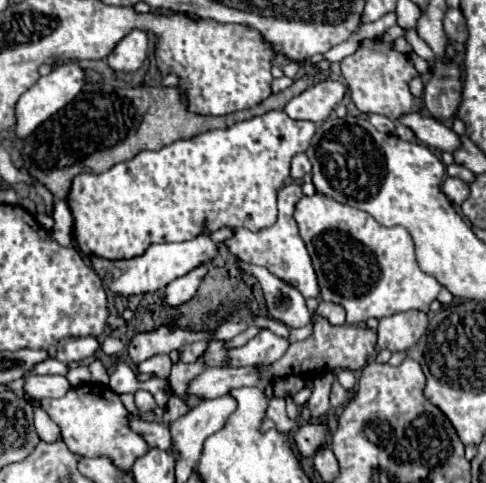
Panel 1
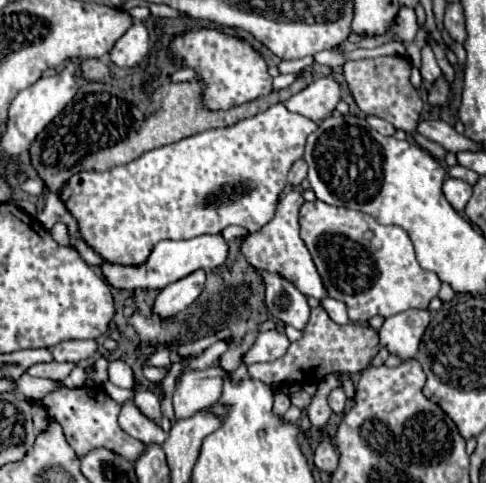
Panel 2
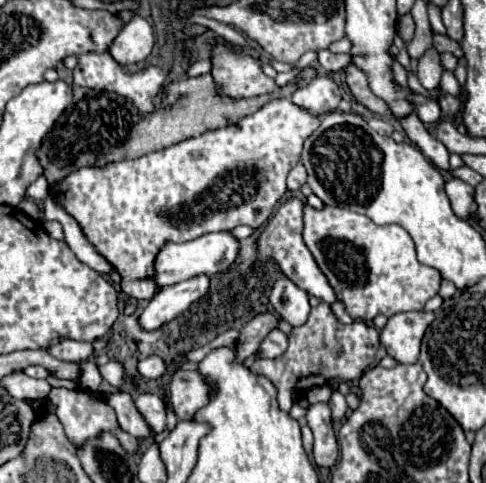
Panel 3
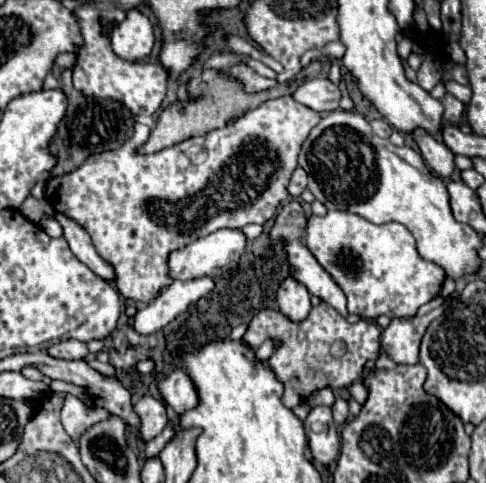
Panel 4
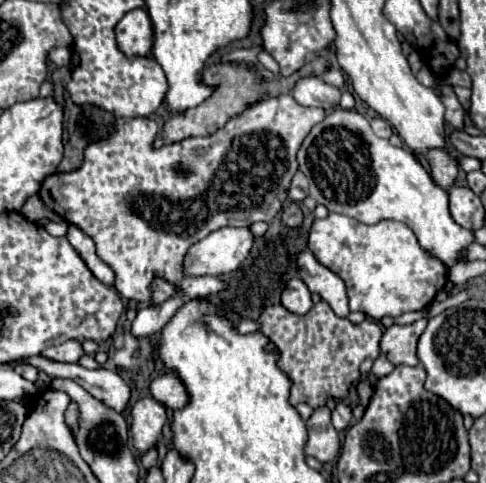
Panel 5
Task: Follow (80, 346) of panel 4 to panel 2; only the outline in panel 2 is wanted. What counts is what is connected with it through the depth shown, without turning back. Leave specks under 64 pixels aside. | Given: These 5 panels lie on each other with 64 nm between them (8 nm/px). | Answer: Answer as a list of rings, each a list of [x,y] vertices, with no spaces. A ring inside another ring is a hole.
[[[64,340],[52,348],[56,362],[82,362],[96,354],[98,344],[94,340]]]

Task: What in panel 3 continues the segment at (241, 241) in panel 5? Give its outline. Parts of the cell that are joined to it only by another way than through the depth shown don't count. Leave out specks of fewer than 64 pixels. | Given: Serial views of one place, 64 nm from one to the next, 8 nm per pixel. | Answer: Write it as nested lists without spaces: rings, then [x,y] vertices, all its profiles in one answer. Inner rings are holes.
[[[214,232],[184,244],[166,244],[160,250],[160,256],[156,258],[156,282],[158,286],[168,286],[200,274],[212,276],[212,274],[226,272],[234,264],[238,256],[238,248],[240,248],[240,242],[238,238],[232,236],[232,232]]]

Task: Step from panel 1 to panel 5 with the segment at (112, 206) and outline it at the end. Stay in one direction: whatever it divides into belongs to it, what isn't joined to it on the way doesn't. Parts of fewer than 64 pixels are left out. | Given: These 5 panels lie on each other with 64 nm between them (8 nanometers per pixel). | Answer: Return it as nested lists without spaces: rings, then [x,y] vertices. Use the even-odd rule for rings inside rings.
[[[280,94],[252,104],[210,136],[184,138],[180,142],[154,148],[160,126],[152,118],[138,116],[130,122],[116,124],[106,138],[88,144],[84,150],[84,162],[78,170],[46,176],[38,196],[60,218],[78,226],[94,240],[96,254],[114,270],[114,288],[124,298],[150,302],[148,280],[152,280],[152,272],[164,272],[168,280],[180,282],[184,278],[182,260],[192,244],[218,228],[250,226],[262,220],[270,222],[280,212],[286,202],[292,176],[298,172],[296,152],[312,126],[324,118],[324,108],[306,108],[292,100],[290,94]],[[172,164],[188,164],[188,168],[192,168],[192,176],[172,176]]]

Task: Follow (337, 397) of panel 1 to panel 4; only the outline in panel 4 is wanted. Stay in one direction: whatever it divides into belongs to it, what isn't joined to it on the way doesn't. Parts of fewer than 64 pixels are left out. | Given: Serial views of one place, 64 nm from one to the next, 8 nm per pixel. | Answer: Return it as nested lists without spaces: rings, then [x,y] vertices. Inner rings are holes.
[[[336,398],[334,406],[332,406],[334,422],[336,422],[338,426],[342,426],[342,424],[348,420],[348,414],[350,414],[350,410],[348,410],[348,402],[346,402],[344,398]]]

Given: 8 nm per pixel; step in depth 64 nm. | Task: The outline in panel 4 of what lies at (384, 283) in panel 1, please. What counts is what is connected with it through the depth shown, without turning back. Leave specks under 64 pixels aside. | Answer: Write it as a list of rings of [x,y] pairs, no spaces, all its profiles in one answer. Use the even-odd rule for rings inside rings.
[[[332,210],[326,216],[310,216],[308,228],[306,228],[306,244],[314,258],[320,262],[320,266],[342,286],[346,298],[348,298],[348,312],[360,314],[366,320],[376,320],[378,316],[386,314],[390,318],[404,318],[414,316],[418,308],[426,302],[430,302],[434,296],[438,296],[442,282],[446,278],[446,272],[432,264],[424,262],[424,258],[416,250],[416,240],[410,234],[410,230],[398,222],[388,224],[372,224],[356,214]]]

